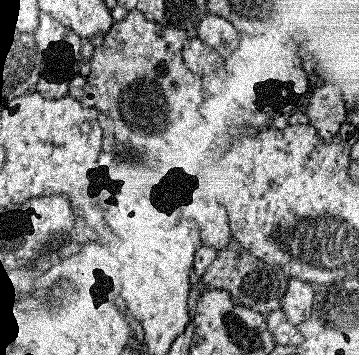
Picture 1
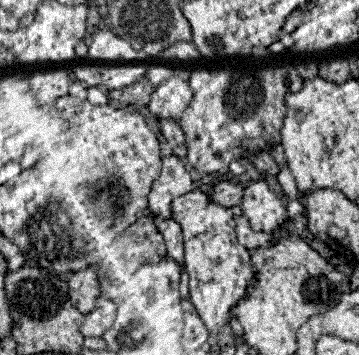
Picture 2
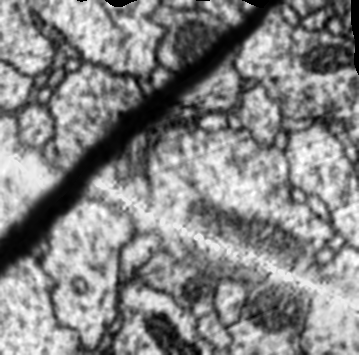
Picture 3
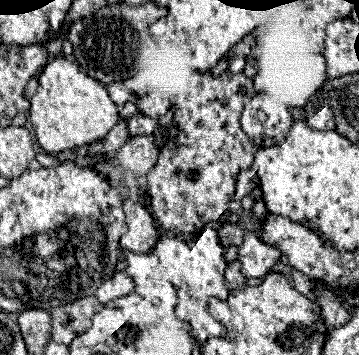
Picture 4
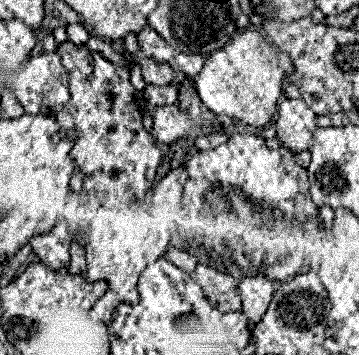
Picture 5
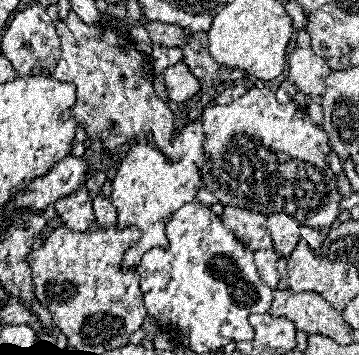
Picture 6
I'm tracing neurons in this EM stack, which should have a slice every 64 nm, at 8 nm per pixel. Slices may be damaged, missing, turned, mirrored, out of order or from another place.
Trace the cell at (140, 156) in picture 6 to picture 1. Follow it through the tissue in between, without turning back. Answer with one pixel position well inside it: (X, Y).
(155, 289)

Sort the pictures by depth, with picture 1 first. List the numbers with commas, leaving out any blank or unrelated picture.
1, 2, 3, 4, 5, 6

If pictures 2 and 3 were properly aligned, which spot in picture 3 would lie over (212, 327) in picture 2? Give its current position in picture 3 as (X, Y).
(91, 353)

